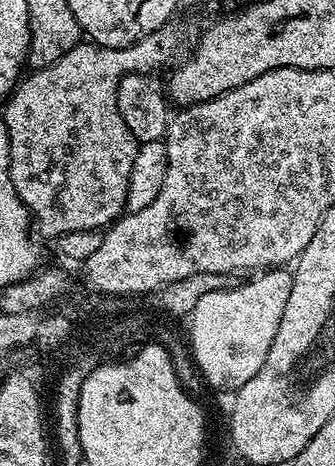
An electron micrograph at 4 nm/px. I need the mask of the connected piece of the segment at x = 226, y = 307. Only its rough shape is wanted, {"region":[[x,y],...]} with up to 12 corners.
{"region":[[290,268],[197,299],[189,346],[210,388],[265,363]]}

